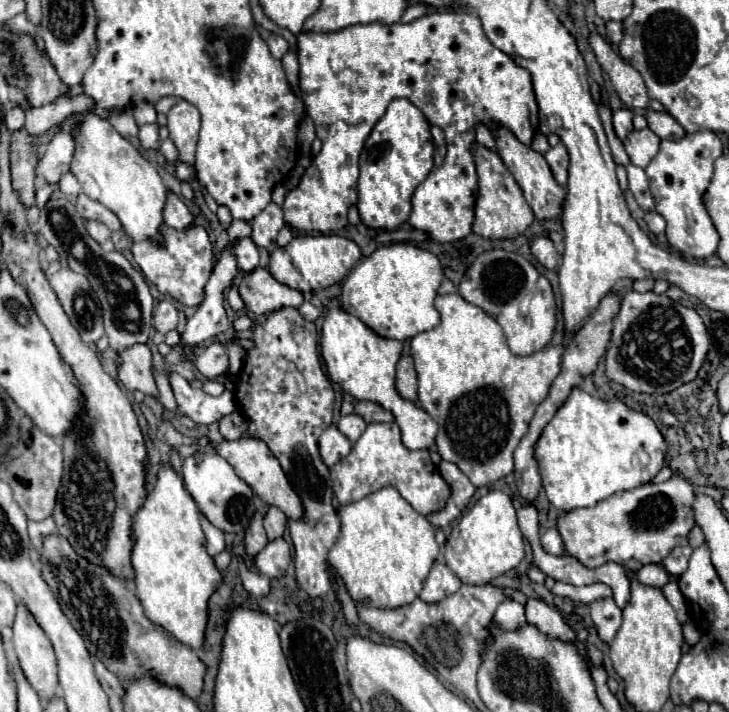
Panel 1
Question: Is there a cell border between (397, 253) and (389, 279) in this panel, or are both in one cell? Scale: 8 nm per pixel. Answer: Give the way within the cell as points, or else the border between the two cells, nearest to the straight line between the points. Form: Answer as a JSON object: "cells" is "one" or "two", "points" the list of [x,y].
{"cells":"one","points":[[385,257]]}

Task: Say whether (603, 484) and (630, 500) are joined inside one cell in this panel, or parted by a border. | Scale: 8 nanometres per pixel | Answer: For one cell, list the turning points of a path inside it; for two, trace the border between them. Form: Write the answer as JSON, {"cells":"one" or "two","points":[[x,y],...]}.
{"cells":"two","points":[[562,512],[566,513],[578,508],[596,506],[598,502],[618,492],[633,490],[638,488],[638,486],[652,482]]}

